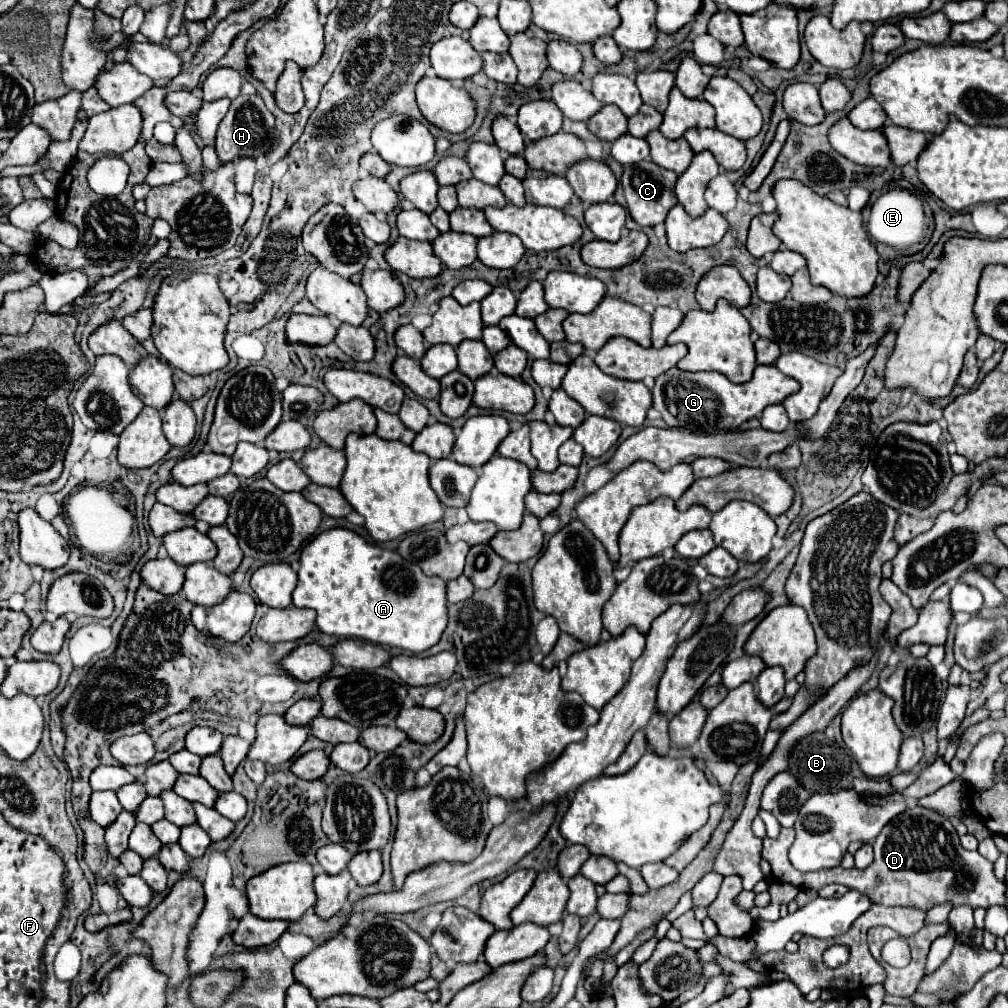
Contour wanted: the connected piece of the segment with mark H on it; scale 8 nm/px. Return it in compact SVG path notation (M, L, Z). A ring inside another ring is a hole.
M244 96L232 100L226 116L220 122L218 136L216 136L216 154L222 164L234 162L238 158L258 158L262 154L268 154L274 144L274 130L276 130L276 118L266 108L264 100L256 96Z

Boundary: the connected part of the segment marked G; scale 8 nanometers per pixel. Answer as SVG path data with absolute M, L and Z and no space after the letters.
M756 366L754 378L744 384L732 384L718 372L682 372L672 368L670 372L656 378L652 400L654 408L660 410L664 422L670 428L688 428L690 432L710 434L736 430L742 422L760 416L766 406L778 404L798 390L800 384L794 378L782 374L776 366Z

